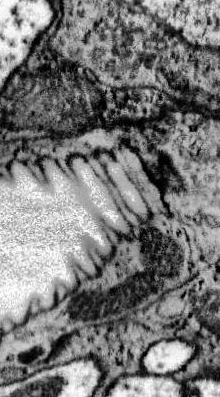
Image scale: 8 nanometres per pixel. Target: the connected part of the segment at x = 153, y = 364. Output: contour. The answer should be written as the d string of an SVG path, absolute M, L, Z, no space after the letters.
M181 339L159 341L147 349L141 359L141 369L149 375L171 375L185 367L185 363L195 355L197 347Z

